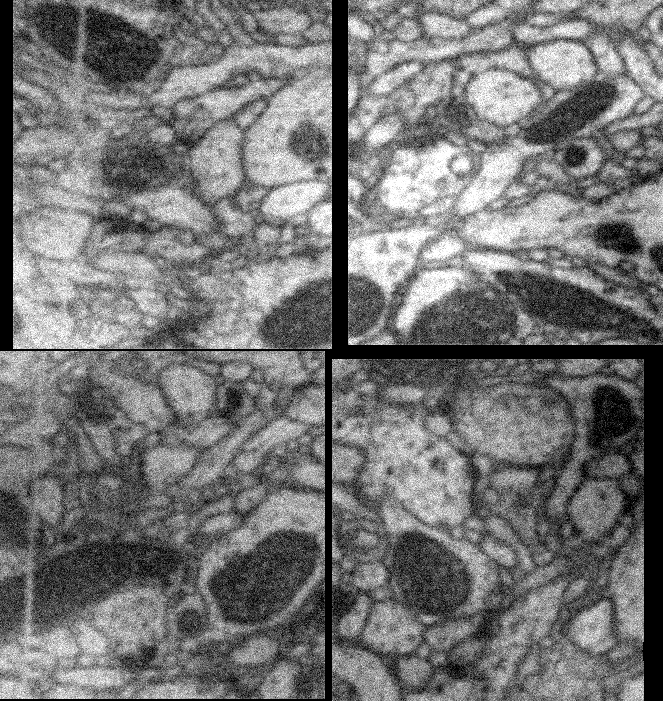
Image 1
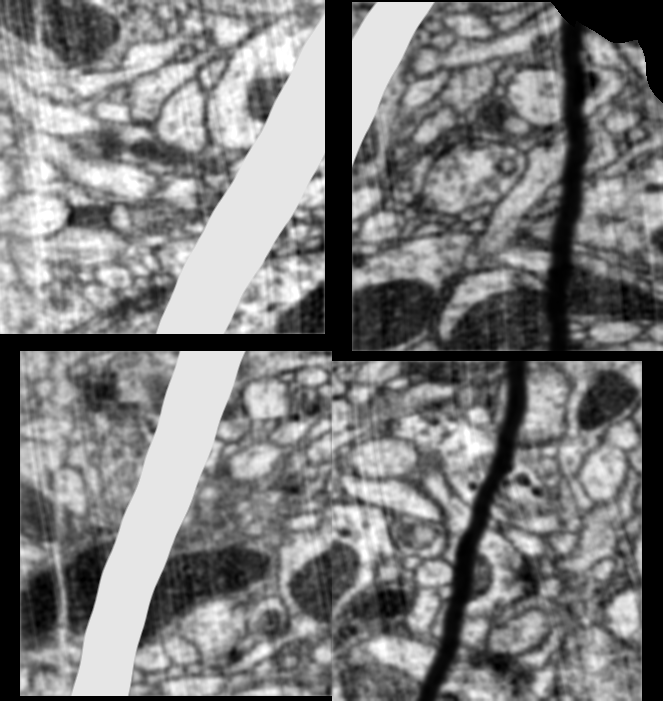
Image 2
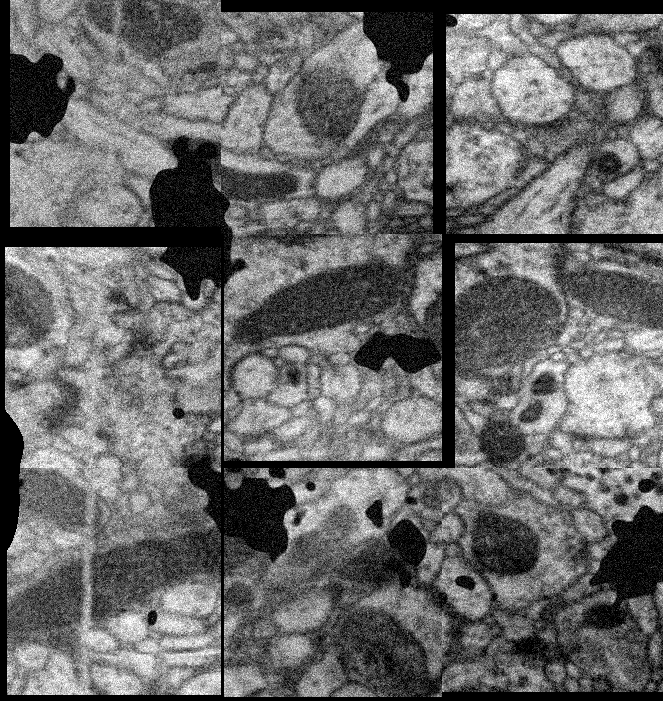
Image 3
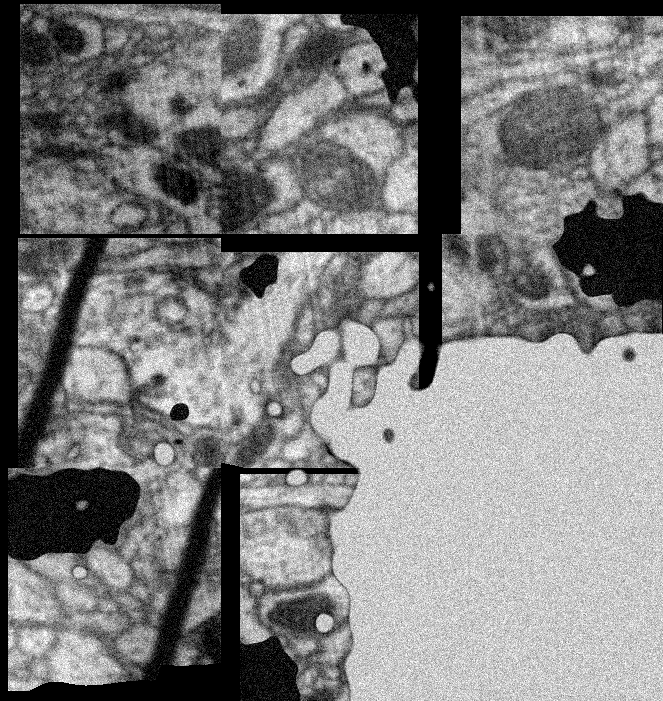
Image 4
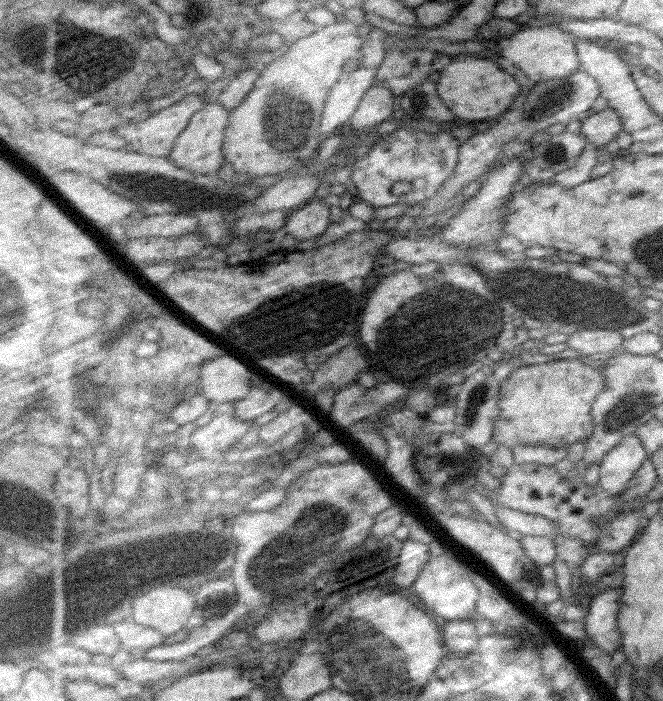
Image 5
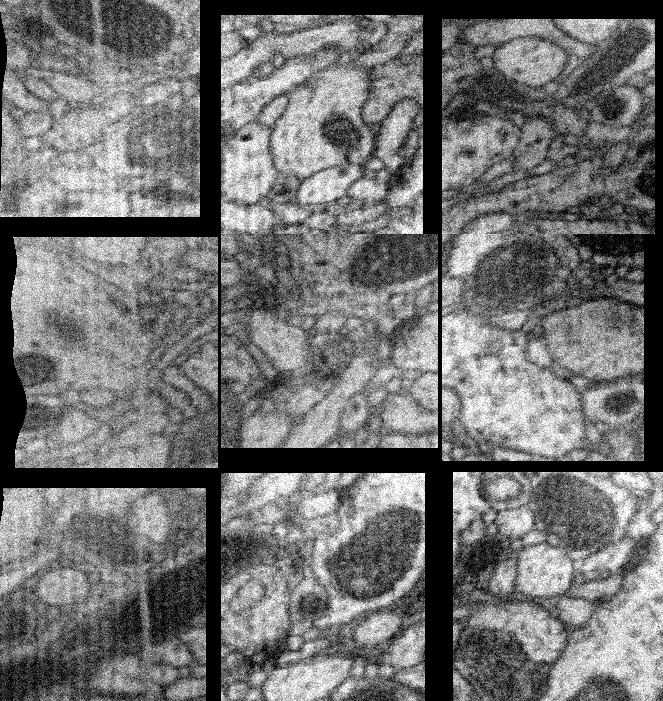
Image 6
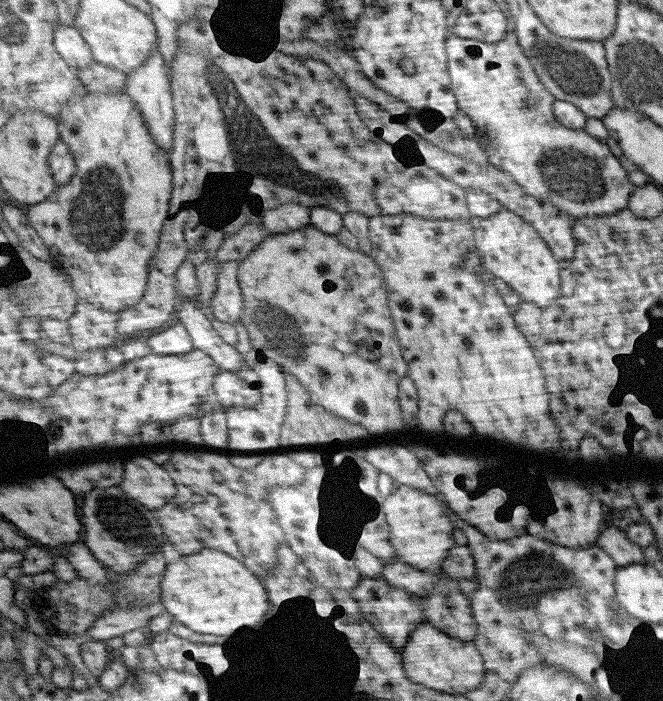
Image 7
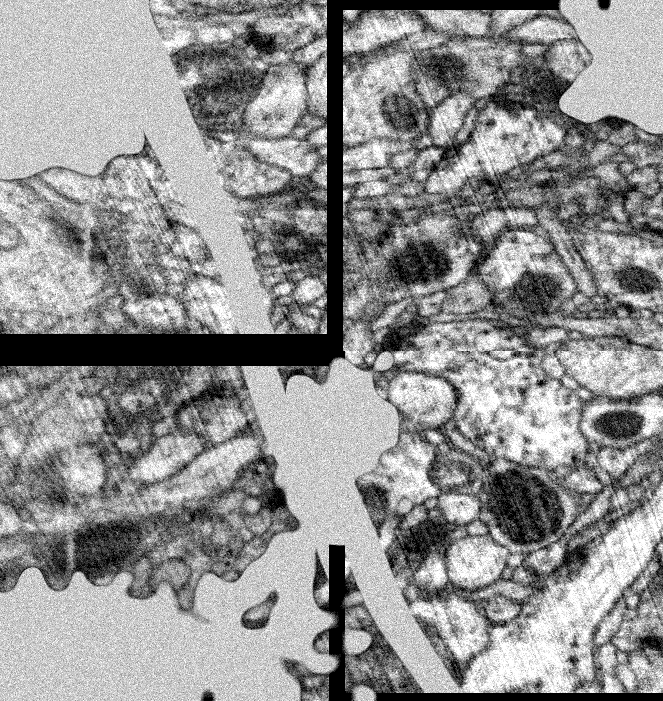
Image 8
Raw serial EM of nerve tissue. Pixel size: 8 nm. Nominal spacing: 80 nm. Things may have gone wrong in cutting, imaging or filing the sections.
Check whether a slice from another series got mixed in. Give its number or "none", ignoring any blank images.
7

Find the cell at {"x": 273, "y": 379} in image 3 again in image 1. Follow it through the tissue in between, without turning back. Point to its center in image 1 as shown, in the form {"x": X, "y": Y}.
{"x": 189, "y": 390}

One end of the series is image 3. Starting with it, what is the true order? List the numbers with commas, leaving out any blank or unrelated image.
3, 5, 2, 1, 6, 8, 4

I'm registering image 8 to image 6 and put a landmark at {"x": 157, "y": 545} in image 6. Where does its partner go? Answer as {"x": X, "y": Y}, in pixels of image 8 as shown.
{"x": 87, "y": 495}

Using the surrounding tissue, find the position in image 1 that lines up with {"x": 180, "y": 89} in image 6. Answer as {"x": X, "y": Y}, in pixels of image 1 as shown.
{"x": 154, "y": 117}

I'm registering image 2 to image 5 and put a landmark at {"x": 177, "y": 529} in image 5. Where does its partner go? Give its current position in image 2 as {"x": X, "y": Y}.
{"x": 226, "y": 548}

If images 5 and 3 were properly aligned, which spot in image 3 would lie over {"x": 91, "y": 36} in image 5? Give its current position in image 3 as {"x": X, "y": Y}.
{"x": 156, "y": 3}

